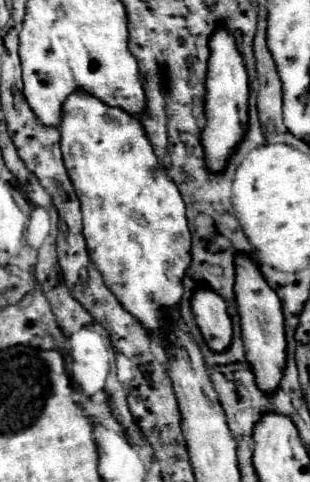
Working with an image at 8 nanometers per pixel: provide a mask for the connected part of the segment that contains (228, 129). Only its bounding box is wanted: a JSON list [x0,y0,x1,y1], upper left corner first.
[202,25,248,171]

